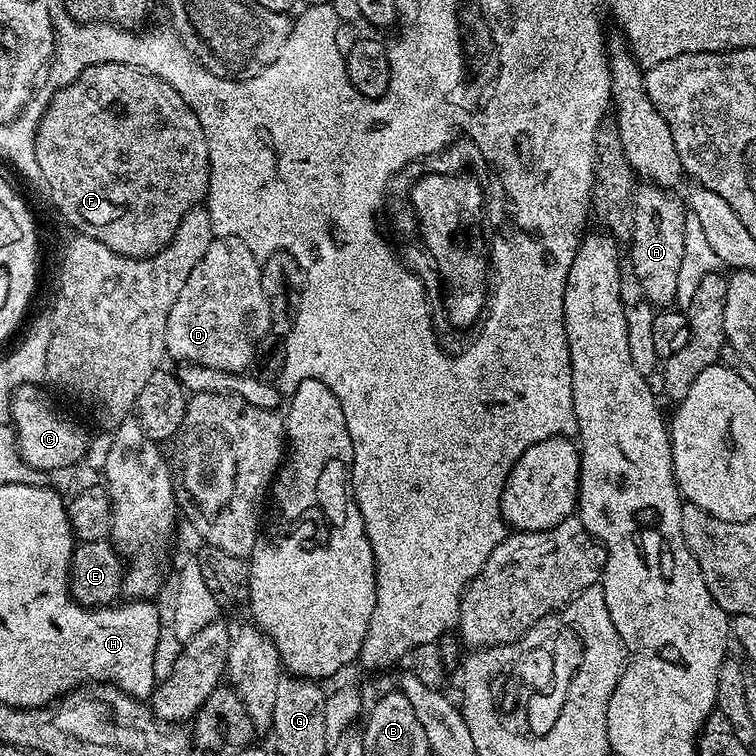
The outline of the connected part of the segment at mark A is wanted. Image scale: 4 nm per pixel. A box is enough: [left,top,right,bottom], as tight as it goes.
[632,182,686,306]

